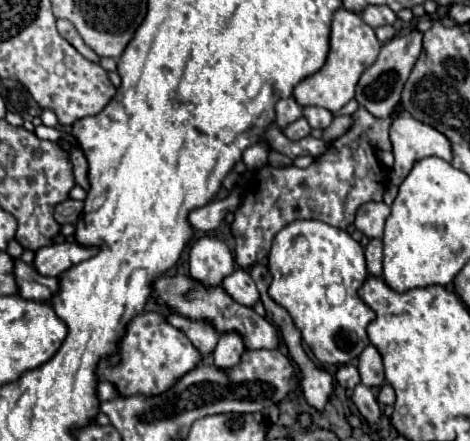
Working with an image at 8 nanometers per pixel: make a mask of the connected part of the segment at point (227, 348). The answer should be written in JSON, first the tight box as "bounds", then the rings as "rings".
{"bounds":[214,333,246,369],"rings":[[[224,333],[214,349],[214,365],[218,369],[232,369],[240,363],[246,347],[238,333]]]}

